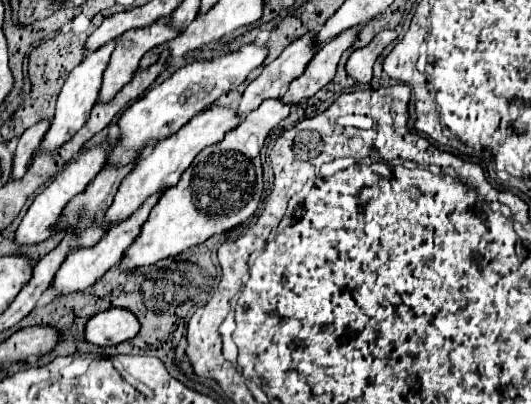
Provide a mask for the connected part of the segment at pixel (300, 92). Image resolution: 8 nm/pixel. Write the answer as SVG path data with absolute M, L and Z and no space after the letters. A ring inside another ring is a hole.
M361 28L347 30L347 32L339 34L339 38L333 38L331 42L323 44L315 52L311 62L307 64L305 72L289 84L289 90L281 96L281 102L287 102L287 104L295 106L295 104L311 98L323 86L327 86L335 78L335 68L337 68L337 62L339 62L341 54L355 42L359 30Z

